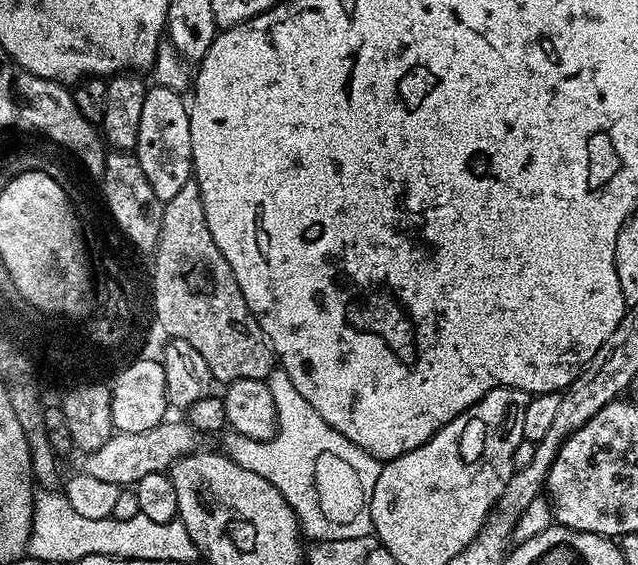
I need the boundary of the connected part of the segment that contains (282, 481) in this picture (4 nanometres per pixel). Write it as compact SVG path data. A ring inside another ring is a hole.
M280 368L267 379L277 408L277 435L258 440L242 434L226 433L224 453L235 464L263 476L283 496L295 512L306 539L355 540L355 536L373 534L371 492L379 480L382 463L363 448L351 444L347 436L335 432L295 388L295 380Z

